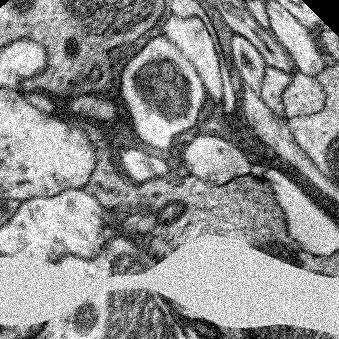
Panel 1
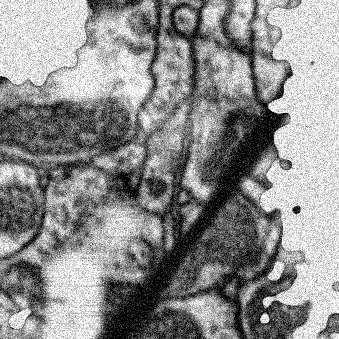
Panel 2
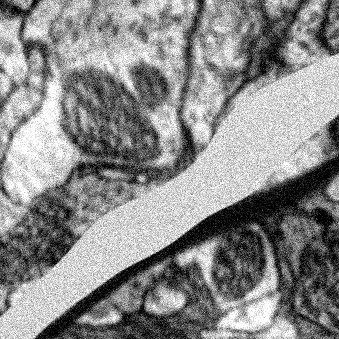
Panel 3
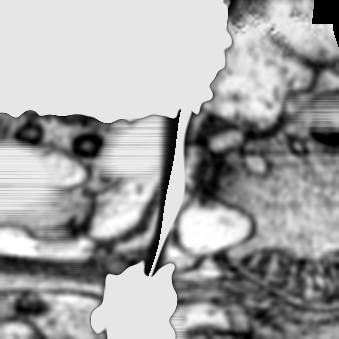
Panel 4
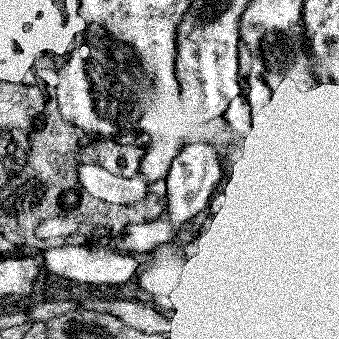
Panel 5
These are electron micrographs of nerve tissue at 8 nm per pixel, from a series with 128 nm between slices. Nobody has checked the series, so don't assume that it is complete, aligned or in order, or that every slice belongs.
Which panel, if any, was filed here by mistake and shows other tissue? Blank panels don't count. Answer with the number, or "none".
2

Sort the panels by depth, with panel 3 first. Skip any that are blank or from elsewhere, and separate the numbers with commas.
3, 1, 4, 5

